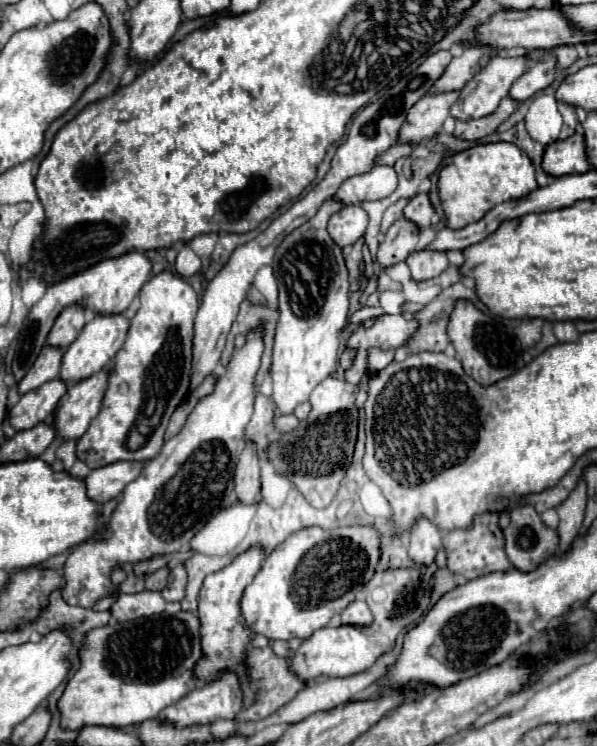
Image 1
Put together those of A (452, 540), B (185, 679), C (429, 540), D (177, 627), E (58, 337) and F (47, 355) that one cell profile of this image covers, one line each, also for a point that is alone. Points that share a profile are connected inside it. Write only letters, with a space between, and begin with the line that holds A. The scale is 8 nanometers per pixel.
A
B D
C
E
F

